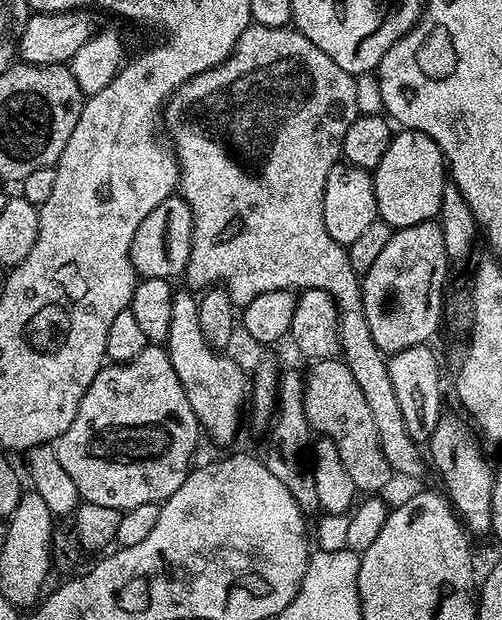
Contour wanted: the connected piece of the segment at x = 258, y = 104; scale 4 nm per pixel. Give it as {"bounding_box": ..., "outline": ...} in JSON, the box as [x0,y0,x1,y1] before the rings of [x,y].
{"bounding_box":[163,23,427,479],"outline":[[[253,23],[239,37],[232,55],[217,67],[207,69],[195,77],[191,77],[185,84],[173,94],[169,100],[164,112],[163,119],[173,130],[172,146],[175,148],[177,157],[177,166],[179,168],[179,194],[181,198],[191,205],[193,214],[193,236],[191,237],[191,257],[185,267],[183,276],[184,282],[193,289],[204,289],[206,287],[216,287],[218,285],[225,288],[225,292],[232,297],[234,304],[244,305],[255,301],[259,293],[271,293],[272,291],[293,291],[294,289],[323,289],[331,295],[337,302],[339,312],[339,351],[343,356],[343,362],[347,369],[351,369],[351,377],[359,381],[359,389],[363,389],[363,398],[367,400],[367,405],[371,405],[371,413],[375,417],[375,427],[381,438],[381,448],[383,457],[387,465],[398,476],[406,475],[409,479],[417,479],[427,471],[427,459],[423,454],[422,448],[407,433],[407,424],[403,422],[403,412],[399,409],[399,400],[395,397],[395,388],[391,385],[391,373],[387,362],[386,352],[380,351],[371,337],[371,329],[367,329],[367,317],[363,309],[363,297],[361,296],[361,279],[355,269],[351,269],[349,252],[336,243],[327,233],[327,225],[323,225],[323,189],[327,185],[327,173],[342,158],[341,146],[343,137],[347,137],[347,129],[351,129],[351,121],[358,117],[357,106],[355,105],[355,85],[357,80],[347,69],[339,69],[319,45],[311,45],[303,33],[294,29],[292,26],[287,27],[264,27],[258,23]]]}

